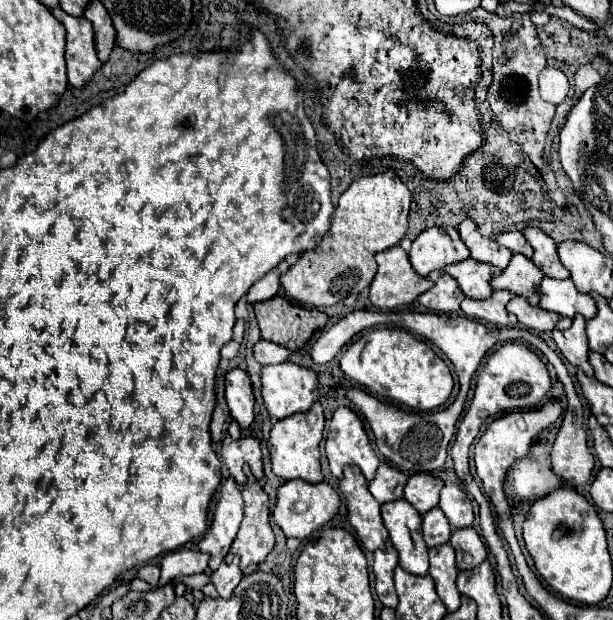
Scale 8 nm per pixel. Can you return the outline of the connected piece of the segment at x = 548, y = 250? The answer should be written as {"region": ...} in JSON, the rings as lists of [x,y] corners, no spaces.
{"region":[[[525,228],[523,236],[527,238],[527,242],[535,250],[533,264],[537,268],[541,268],[545,276],[549,276],[549,278],[569,278],[567,268],[561,264],[561,260],[557,256],[557,244],[551,236],[541,232],[539,228]]]}

